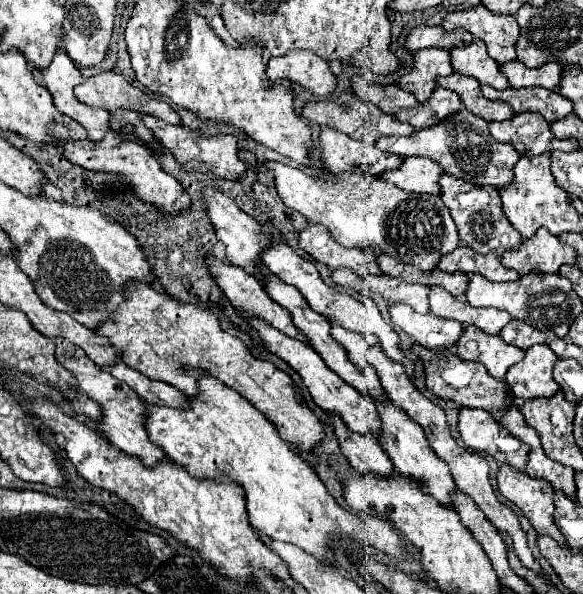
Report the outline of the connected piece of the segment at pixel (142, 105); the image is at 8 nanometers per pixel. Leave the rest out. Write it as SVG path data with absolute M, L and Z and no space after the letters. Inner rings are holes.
M105 70L83 80L79 86L75 86L75 96L89 106L105 110L129 108L135 112L159 116L161 120L171 124L179 124L181 120L179 114L167 102L155 100L139 88L133 88L133 84L127 82L127 78L117 70Z

